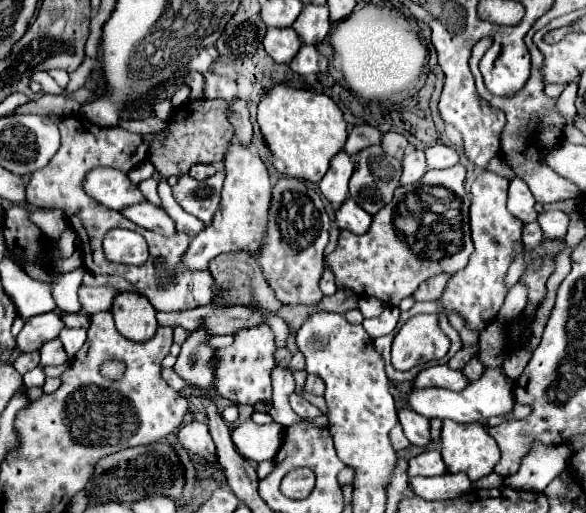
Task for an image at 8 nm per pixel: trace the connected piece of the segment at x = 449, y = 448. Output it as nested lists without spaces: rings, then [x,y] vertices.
[[[444,421],[442,425],[442,459],[448,467],[448,473],[466,473],[470,481],[476,481],[488,473],[492,473],[494,465],[500,459],[498,443],[490,437],[488,429],[482,423],[454,423]]]

